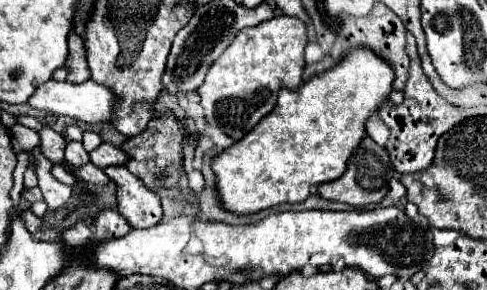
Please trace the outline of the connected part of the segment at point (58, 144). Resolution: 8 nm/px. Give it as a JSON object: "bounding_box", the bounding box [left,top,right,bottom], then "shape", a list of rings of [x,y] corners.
{"bounding_box":[17,116,65,164],"shape":[[[17,116],[17,122],[29,128],[35,128],[41,134],[41,152],[45,158],[49,158],[53,164],[59,164],[63,160],[63,152],[65,152],[65,140],[61,134],[53,132],[49,126],[43,126],[37,118],[33,116]]]}

